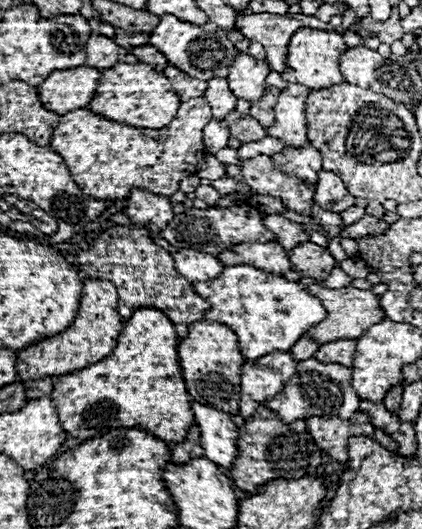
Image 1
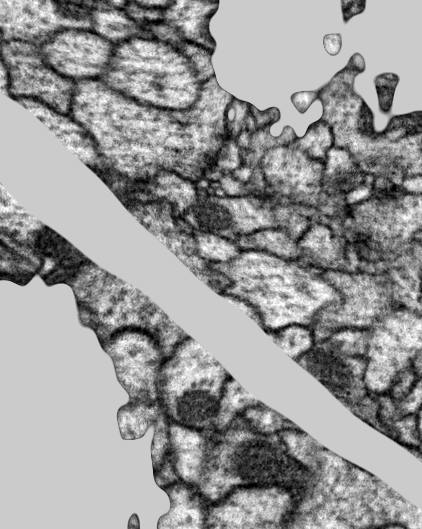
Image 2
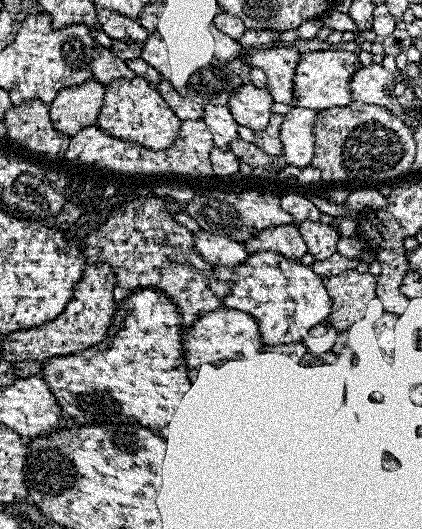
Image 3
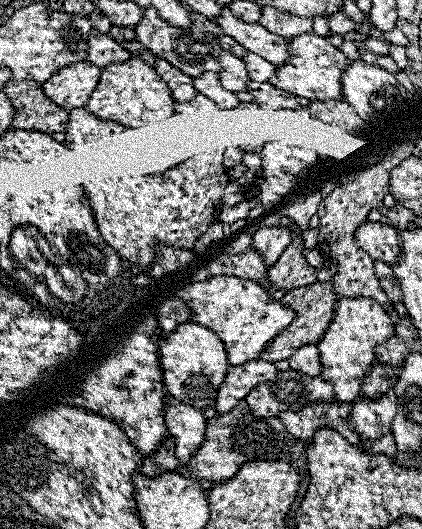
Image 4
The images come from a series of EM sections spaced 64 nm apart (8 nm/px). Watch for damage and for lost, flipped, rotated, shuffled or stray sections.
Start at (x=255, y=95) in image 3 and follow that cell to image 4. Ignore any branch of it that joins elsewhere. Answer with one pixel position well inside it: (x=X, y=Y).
(x=235, y=78)

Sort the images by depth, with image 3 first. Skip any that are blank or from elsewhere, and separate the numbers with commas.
3, 1, 2, 4

